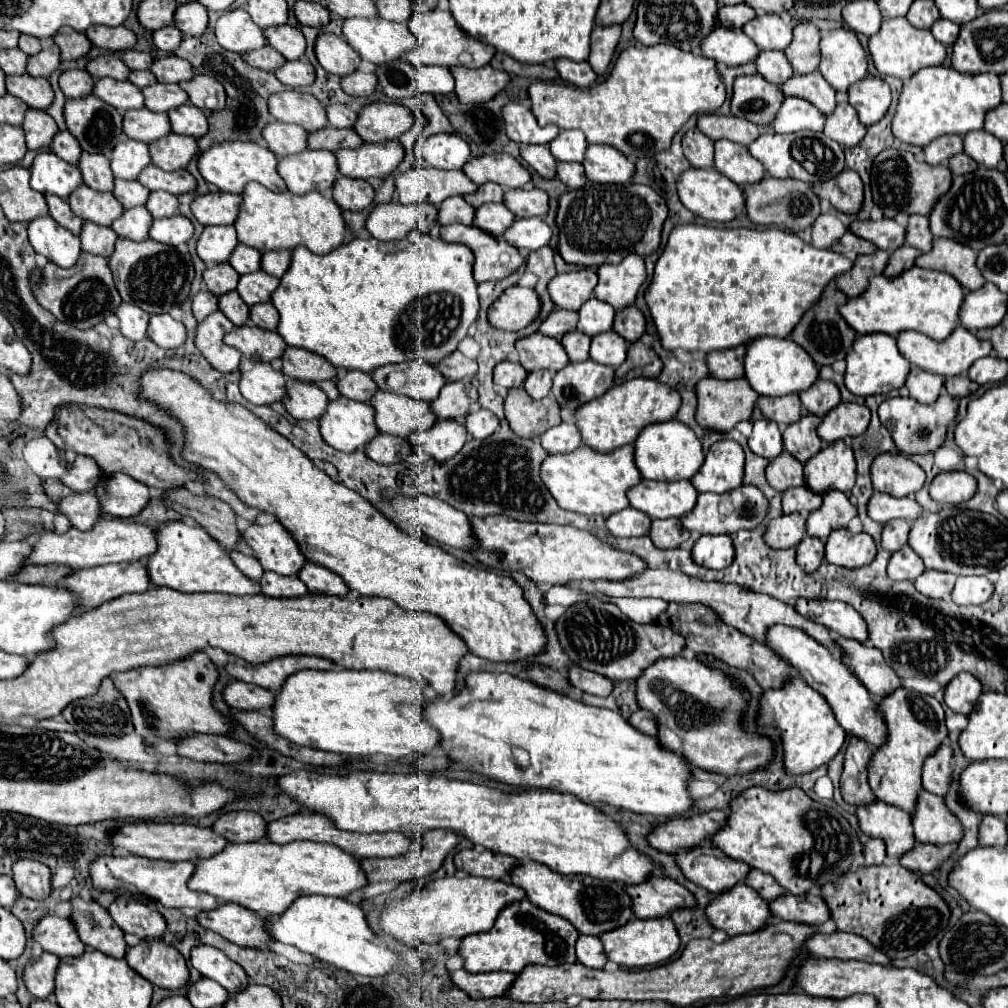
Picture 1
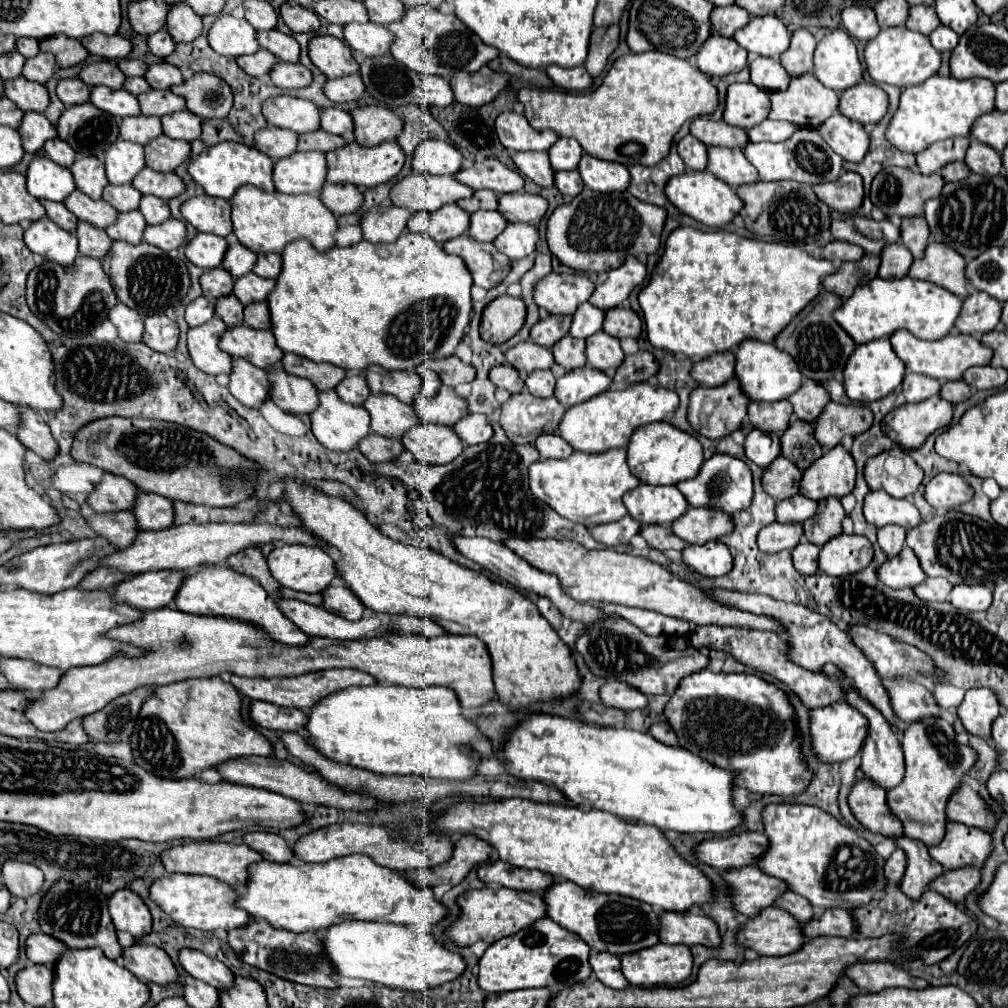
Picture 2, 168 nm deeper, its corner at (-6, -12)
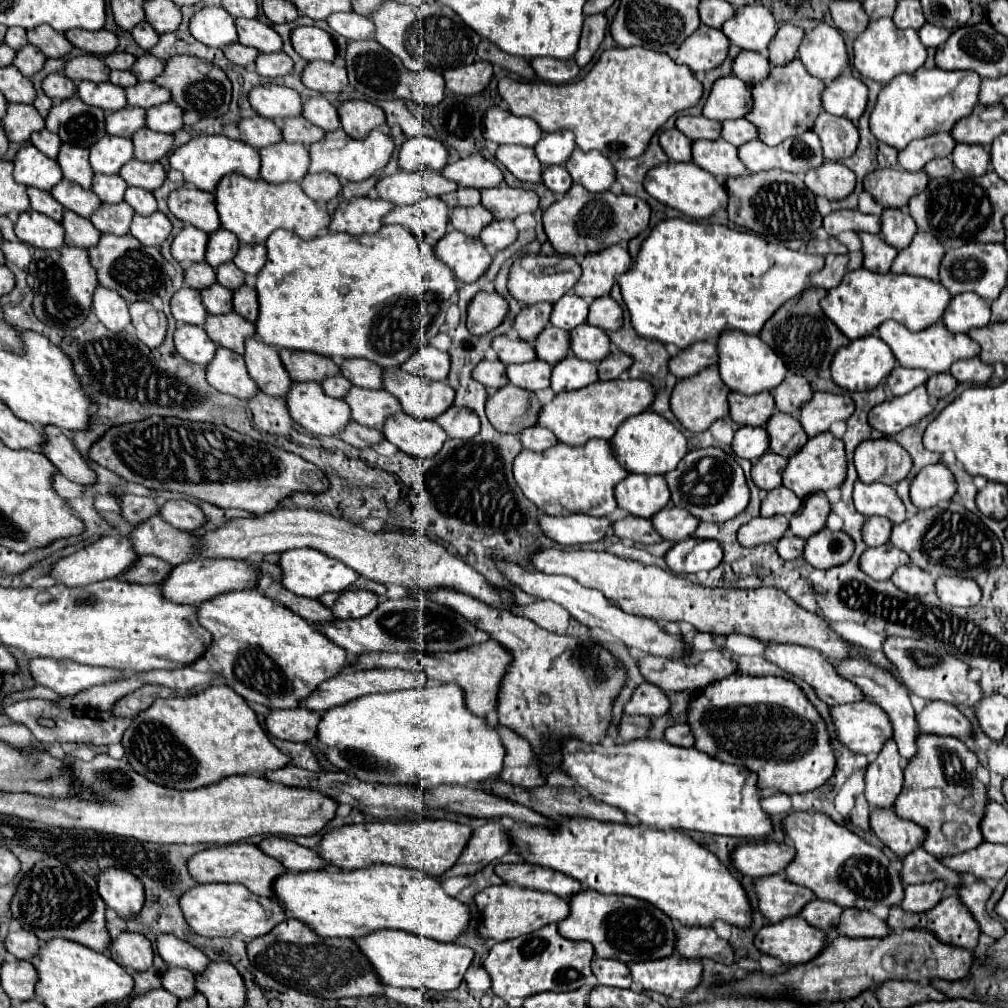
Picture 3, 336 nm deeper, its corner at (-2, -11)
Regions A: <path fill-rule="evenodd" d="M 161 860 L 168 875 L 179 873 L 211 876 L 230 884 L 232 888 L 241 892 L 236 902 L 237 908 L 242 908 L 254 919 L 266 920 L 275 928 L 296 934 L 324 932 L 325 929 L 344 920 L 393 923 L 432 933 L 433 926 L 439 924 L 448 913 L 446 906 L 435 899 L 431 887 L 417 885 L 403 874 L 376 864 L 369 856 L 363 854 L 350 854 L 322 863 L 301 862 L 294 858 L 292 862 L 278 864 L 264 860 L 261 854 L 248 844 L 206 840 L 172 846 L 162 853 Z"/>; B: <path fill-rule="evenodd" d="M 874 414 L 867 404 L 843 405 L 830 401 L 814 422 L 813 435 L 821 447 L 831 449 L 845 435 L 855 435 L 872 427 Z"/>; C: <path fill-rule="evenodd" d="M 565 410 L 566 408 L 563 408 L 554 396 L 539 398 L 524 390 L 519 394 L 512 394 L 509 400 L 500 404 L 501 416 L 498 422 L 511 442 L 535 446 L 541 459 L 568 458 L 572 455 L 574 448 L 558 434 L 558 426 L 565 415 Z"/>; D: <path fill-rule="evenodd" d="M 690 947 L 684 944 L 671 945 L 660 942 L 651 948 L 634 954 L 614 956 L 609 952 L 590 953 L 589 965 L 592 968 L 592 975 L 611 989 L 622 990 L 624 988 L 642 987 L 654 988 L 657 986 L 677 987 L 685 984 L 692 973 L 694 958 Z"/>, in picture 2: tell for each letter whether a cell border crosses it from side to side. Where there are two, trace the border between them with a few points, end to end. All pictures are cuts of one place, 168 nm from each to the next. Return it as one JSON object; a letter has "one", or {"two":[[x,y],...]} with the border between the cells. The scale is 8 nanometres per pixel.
{"A":{"two":[[263,860],[255,862],[248,869],[247,880],[241,891]]},"B":"one","C":{"two":[[557,431],[543,432],[531,444]]},"D":{"two":[[620,957],[622,974],[630,984]]}}

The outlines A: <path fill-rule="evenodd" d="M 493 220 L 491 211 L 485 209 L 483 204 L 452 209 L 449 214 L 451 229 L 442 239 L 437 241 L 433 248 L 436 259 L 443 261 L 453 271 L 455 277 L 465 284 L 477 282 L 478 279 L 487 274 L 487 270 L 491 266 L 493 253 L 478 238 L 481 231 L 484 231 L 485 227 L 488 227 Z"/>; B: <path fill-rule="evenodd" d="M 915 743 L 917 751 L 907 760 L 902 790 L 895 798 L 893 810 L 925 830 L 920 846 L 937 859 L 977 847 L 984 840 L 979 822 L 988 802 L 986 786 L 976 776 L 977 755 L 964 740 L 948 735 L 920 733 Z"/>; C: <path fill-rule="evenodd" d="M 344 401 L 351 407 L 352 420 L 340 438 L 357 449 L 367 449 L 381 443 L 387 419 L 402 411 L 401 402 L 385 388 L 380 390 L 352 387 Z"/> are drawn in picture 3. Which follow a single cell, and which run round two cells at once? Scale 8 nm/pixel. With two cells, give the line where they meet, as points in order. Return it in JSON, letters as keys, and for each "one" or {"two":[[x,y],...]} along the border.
{"A":{"two":[[451,229],[459,230],[477,238]]},"B":"one","C":{"two":[[351,420],[366,426],[381,431]]}}

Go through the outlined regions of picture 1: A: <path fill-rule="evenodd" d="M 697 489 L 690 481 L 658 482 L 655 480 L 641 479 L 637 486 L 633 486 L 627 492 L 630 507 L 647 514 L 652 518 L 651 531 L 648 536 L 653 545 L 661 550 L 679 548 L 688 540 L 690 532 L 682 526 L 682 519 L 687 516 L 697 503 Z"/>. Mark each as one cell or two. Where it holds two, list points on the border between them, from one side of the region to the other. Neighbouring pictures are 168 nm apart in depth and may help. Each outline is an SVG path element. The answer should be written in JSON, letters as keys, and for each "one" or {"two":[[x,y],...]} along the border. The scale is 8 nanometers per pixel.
{"A":{"two":[[681,519],[679,517],[667,517],[652,520]]}}

